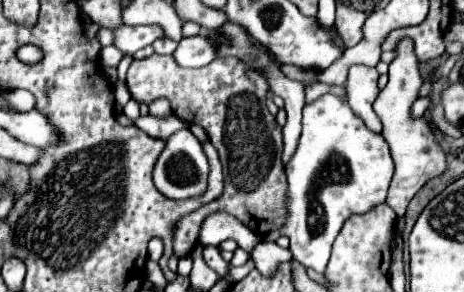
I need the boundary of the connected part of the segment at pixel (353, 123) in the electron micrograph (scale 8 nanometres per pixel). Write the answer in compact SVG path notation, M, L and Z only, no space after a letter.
M324 94L324 98L318 98L306 104L302 126L304 128L302 128L298 150L292 156L290 164L286 166L288 222L284 222L280 230L274 230L263 239L275 242L280 236L288 236L292 258L304 264L306 268L314 268L318 274L324 274L328 258L330 258L332 242L338 236L342 224L352 214L364 214L370 208L374 208L376 204L382 204L386 200L394 164L392 164L386 140L366 128L364 120L358 114L354 114L354 110L350 108L348 96Z

